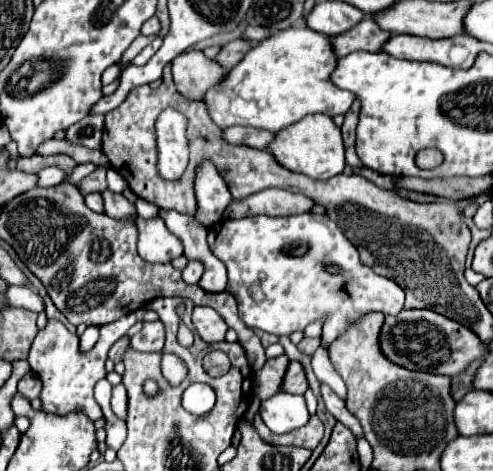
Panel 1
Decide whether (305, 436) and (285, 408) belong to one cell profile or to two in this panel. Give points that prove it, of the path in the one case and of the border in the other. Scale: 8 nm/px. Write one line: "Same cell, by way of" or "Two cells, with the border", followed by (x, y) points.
Two cells, with the border (260, 416), (264, 424), (269, 428), (269, 431), (274, 432), (274, 434), (287, 434), (292, 430), (305, 426), (311, 415)

